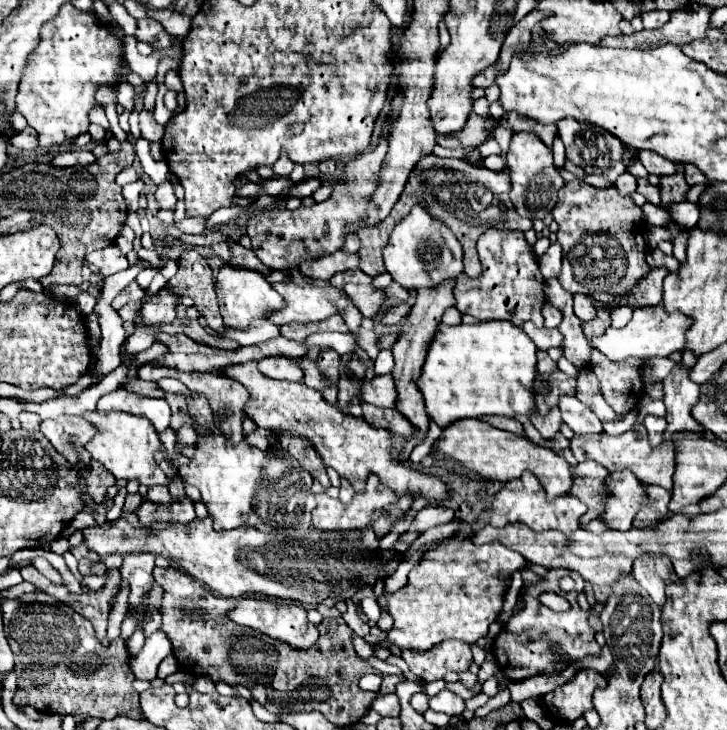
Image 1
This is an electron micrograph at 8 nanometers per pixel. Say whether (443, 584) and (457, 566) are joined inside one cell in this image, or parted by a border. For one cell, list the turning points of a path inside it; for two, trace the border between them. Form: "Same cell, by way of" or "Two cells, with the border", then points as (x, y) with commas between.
Same cell, by way of (448, 574)

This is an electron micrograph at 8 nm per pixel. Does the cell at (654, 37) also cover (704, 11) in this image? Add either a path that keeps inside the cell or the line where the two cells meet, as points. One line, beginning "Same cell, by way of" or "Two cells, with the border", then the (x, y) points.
Same cell, by way of (695, 22)

